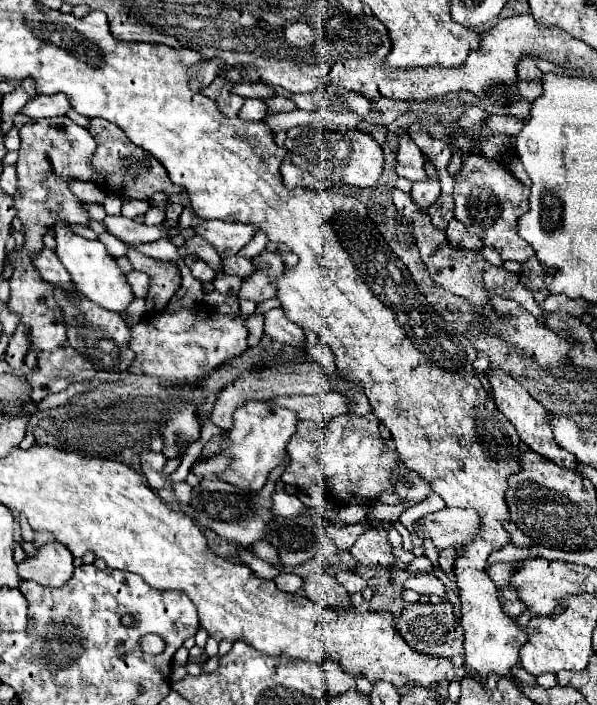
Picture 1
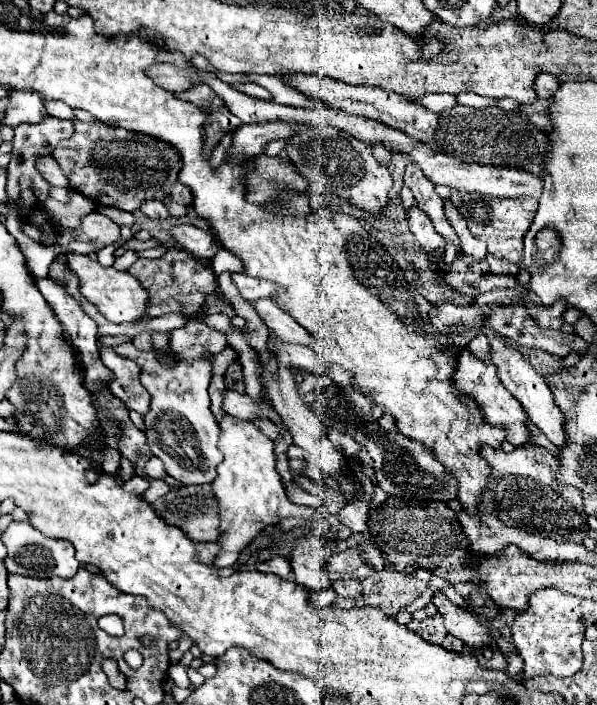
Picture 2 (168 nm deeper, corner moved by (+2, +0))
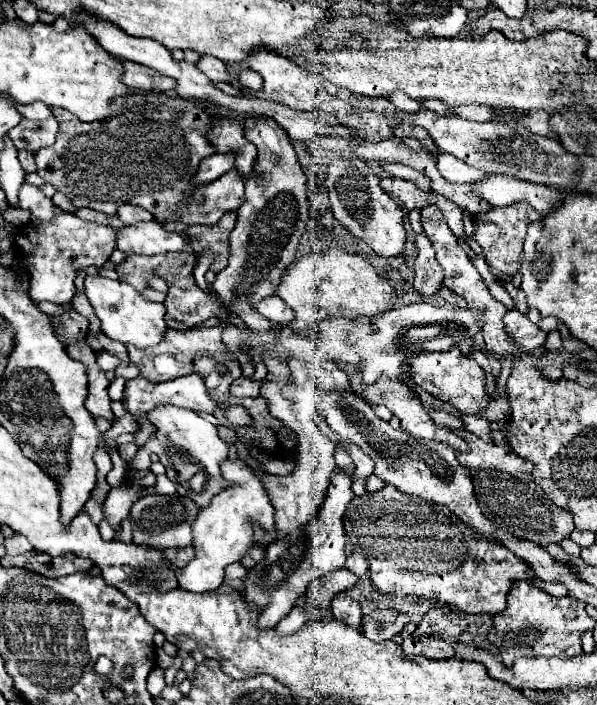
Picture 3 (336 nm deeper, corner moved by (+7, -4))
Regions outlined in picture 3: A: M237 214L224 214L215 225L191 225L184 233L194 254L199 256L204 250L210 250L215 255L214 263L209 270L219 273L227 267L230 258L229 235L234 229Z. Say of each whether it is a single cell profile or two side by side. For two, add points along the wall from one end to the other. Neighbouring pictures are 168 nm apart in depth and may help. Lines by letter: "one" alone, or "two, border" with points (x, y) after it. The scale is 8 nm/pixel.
A: one

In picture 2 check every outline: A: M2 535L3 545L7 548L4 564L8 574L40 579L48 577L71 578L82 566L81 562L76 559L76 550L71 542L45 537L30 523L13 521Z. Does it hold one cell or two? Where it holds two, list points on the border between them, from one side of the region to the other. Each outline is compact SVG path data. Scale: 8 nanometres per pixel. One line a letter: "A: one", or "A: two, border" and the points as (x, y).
A: one

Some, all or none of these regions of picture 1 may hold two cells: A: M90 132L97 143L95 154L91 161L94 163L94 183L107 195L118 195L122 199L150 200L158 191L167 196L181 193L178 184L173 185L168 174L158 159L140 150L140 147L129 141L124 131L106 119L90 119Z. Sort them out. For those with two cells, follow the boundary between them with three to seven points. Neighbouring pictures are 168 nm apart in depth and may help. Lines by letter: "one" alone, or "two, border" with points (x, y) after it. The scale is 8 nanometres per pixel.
A: one

